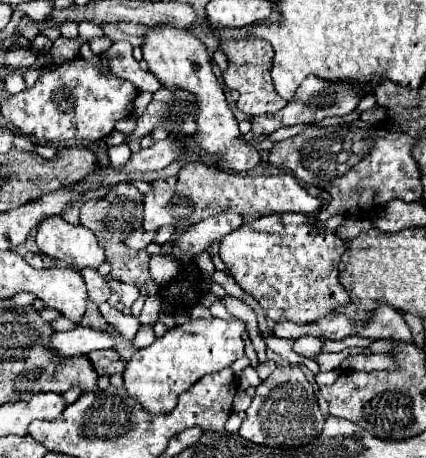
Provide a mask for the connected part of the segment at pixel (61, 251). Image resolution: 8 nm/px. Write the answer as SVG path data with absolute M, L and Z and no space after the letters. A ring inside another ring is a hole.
M46 216L38 222L36 244L42 254L76 268L98 268L104 262L104 250L96 234L82 224L68 224L62 216Z

